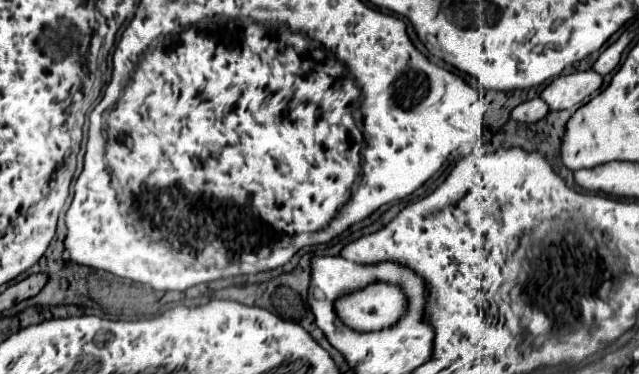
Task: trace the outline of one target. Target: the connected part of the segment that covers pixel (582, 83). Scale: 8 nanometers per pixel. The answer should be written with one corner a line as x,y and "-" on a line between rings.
580,71
572,75
556,77
552,83
544,87
540,97
548,103
550,111
570,109
588,101
602,85
602,77
594,75
594,71

